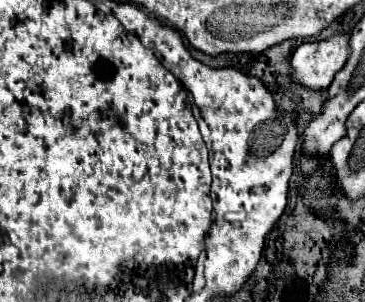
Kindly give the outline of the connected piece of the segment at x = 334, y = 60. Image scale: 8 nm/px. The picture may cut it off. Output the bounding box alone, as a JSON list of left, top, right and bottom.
[291,35,347,91]

